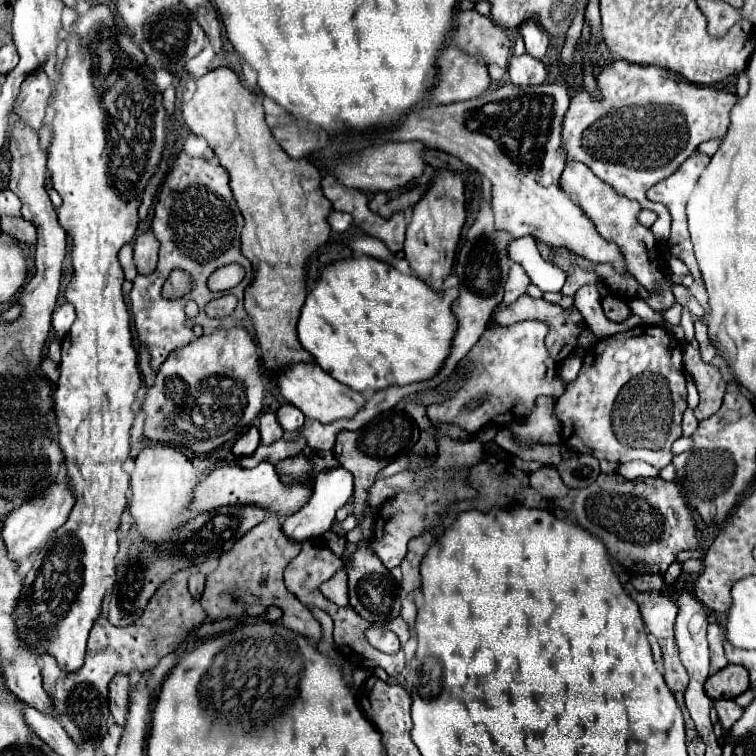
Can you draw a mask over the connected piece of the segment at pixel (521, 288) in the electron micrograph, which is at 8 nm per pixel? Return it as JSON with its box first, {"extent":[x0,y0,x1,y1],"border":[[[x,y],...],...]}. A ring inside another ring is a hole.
{"extent":[499,263,531,309],"border":[[[513,263],[511,265],[511,271],[509,271],[509,279],[505,283],[505,297],[503,297],[501,305],[499,305],[499,309],[515,303],[527,291],[529,283],[531,283],[531,279],[527,277],[525,269],[519,263]]]}

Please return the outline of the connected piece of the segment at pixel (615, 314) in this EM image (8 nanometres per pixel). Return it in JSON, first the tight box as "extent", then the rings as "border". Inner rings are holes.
{"extent":[603,295,631,323],"border":[[[607,295],[607,297],[603,299],[603,309],[605,309],[607,319],[617,321],[617,323],[623,321],[625,317],[629,317],[629,313],[631,313],[631,309],[627,307],[627,303],[625,303],[623,299],[615,297],[615,295]]]}

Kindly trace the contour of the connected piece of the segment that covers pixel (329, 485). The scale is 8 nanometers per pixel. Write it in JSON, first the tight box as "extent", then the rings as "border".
{"extent":[283,467,353,541],"border":[[[335,467],[331,471],[325,471],[317,477],[315,485],[313,485],[313,495],[311,495],[311,501],[307,501],[305,507],[301,507],[297,513],[289,515],[283,523],[283,531],[287,537],[291,537],[293,541],[305,541],[309,537],[319,537],[323,535],[325,531],[331,529],[331,523],[335,521],[335,513],[339,507],[343,507],[349,497],[353,495],[353,477],[347,469],[343,467]]]}

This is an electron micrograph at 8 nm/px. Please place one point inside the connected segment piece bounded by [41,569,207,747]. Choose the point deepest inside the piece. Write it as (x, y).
(80, 698)

